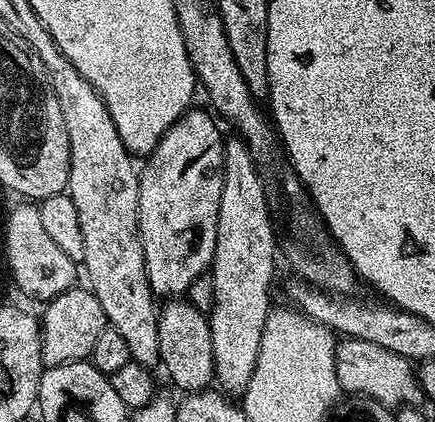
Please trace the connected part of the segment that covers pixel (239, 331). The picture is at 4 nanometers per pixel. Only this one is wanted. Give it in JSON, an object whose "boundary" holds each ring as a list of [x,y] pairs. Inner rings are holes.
{"boundary":[[[234,134],[226,140],[224,148],[224,186],[220,194],[220,214],[216,222],[216,250],[212,275],[216,286],[216,298],[208,314],[212,330],[212,358],[216,384],[223,393],[245,393],[248,382],[256,370],[260,354],[260,338],[264,334],[266,319],[270,316],[270,283],[274,280],[274,220],[270,217],[270,204],[266,201],[266,188],[258,173],[259,161],[241,136]]]}

